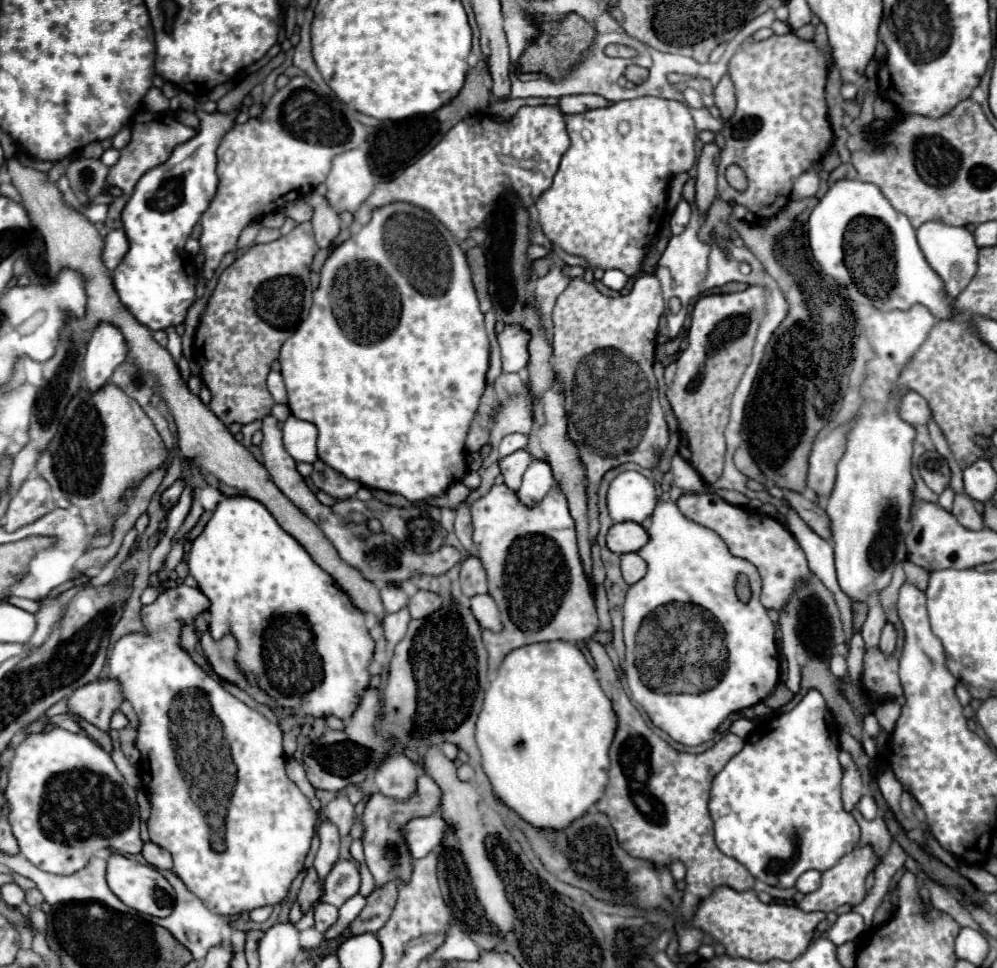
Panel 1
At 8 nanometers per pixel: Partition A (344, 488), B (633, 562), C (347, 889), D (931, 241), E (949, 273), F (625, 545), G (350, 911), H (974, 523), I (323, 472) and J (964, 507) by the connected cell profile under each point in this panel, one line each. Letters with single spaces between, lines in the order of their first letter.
A I
B
C
D E
F
G
H J

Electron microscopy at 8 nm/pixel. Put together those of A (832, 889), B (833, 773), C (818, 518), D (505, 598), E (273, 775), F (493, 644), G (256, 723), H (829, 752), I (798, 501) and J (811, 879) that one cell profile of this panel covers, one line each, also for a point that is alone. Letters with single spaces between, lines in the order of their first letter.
A
B H
C I
D F
E G
J

